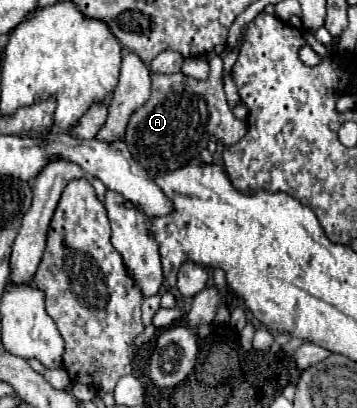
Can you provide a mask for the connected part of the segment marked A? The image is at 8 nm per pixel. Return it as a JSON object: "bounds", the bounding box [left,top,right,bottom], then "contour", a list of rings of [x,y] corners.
{"bounds":[124,55,246,170],"contour":[[[214,55],[209,64],[210,76],[204,82],[186,78],[182,72],[176,72],[172,76],[160,72],[152,74],[152,96],[130,116],[124,134],[128,150],[138,164],[144,168],[176,170],[188,160],[200,156],[200,150],[208,146],[210,136],[216,136],[222,144],[228,146],[236,144],[246,134],[246,122],[238,120],[230,112],[224,96],[222,56]]]}

